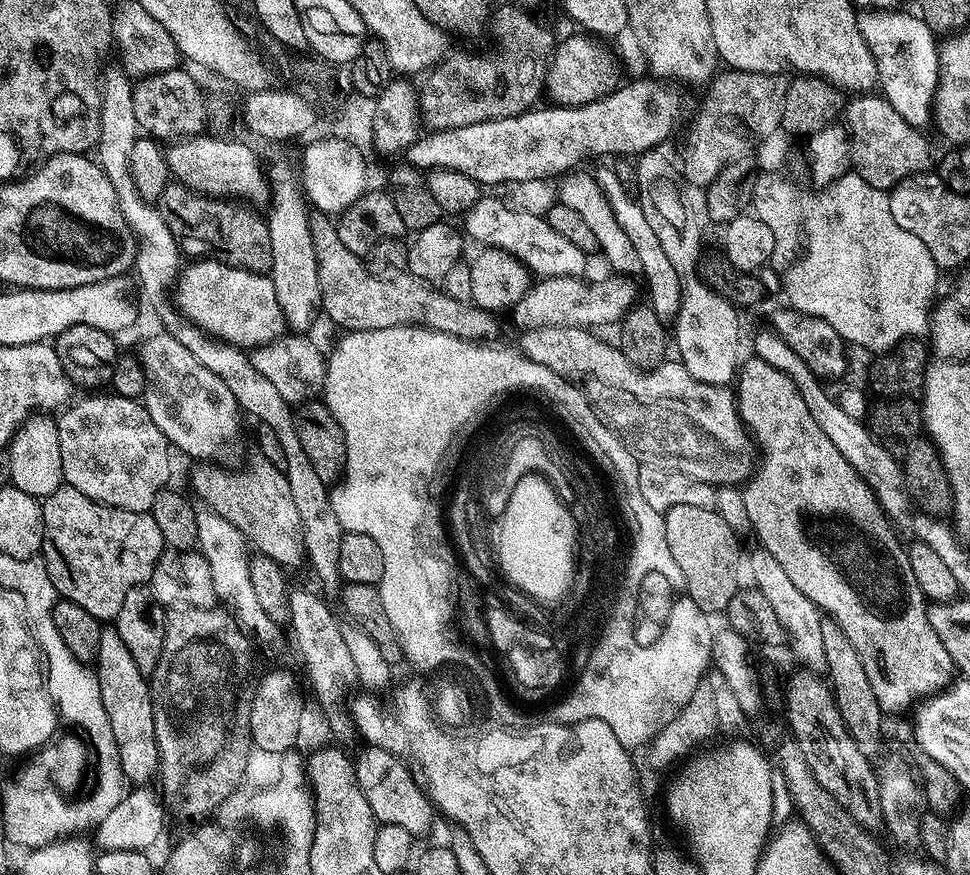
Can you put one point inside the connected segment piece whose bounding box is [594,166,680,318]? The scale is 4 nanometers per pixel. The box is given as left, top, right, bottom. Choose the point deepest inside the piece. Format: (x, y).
(663, 283)

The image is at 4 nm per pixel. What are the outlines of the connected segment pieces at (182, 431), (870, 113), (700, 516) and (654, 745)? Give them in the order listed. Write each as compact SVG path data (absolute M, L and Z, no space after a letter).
M167 334L150 337L138 354L146 370L144 409L154 418L154 426L162 430L169 445L177 453L185 452L200 460L196 462L215 462L220 466L234 463L240 456L242 409L226 382L222 382L218 374L206 370L186 346Z
M862 94L849 99L843 107L842 124L852 149L851 167L870 186L891 190L907 176L918 176L931 169L928 167L932 164L932 148L925 133L910 126L881 95Z
M674 506L663 515L667 545L677 562L679 579L684 579L684 588L693 600L691 603L705 614L723 613L742 588L742 556L740 560L737 529L726 523L717 511L702 506Z
M705 674L691 698L664 724L660 732L654 738L639 743L630 750L629 756L646 800L652 800L657 796L660 790L660 773L708 736L717 733L719 727L715 694L714 686L708 686L708 675Z

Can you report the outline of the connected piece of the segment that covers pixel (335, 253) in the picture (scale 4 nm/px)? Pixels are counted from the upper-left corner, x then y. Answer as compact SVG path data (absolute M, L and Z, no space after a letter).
M318 214L311 221L318 258L321 311L325 317L328 316L340 326L340 329L365 332L416 325L426 327L429 331L440 332L440 324L448 324L444 316L452 312L452 304L457 300L450 298L443 289L431 286L409 272L378 279L366 270L360 256L351 254L342 244L339 229L329 217Z

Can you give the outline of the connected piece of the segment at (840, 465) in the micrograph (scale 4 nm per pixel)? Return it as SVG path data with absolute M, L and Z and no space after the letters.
M749 358L748 361L745 359L738 368L734 395L741 425L746 426L751 439L760 447L761 452L760 465L753 470L748 485L743 485L742 488L748 515L747 523L756 531L756 536L760 539L759 547L774 554L774 559L782 565L782 570L786 570L790 582L794 582L794 586L798 586L798 590L802 590L802 594L806 594L806 598L810 598L810 602L814 602L821 613L826 614L827 619L833 620L842 630L842 634L846 634L846 638L850 638L854 650L858 650L858 658L862 658L862 666L866 666L866 678L870 678L870 686L874 686L874 694L878 694L878 702L885 713L900 712L923 698L943 691L954 680L952 659L950 654L946 654L946 646L942 646L934 626L930 626L928 618L930 604L925 600L917 580L914 579L914 570L910 570L908 549L903 543L900 545L900 540L896 537L897 529L882 510L878 498L872 493L868 483L856 473L854 466L850 466L850 462L846 462L846 458L842 458L842 454L838 454L838 446L834 446L834 442L826 438L822 426L814 422L814 414L810 414L810 409L806 407L806 402L798 386L794 386L791 376L782 374L782 370L776 370L774 366L770 366L770 362L762 362L755 358Z

